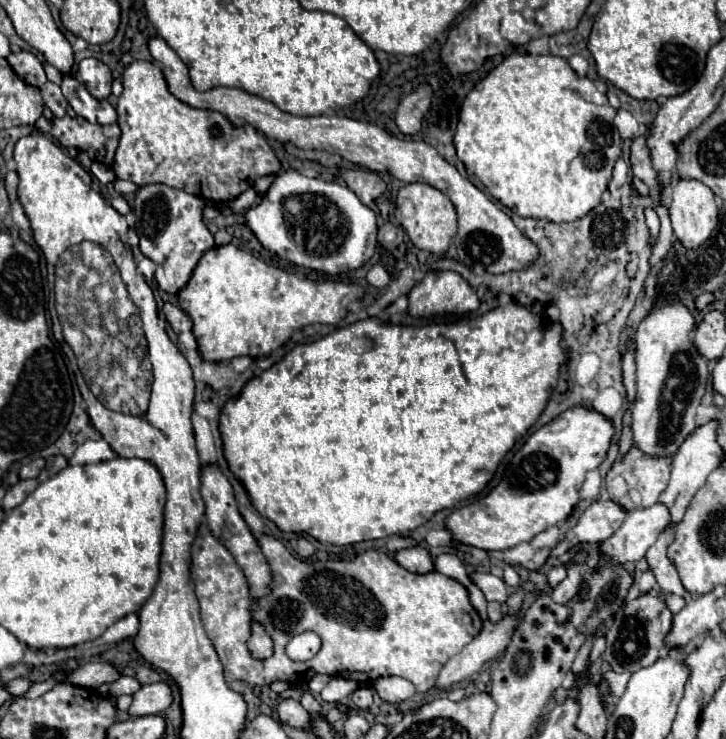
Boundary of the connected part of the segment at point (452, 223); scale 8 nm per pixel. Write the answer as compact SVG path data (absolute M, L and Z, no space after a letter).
M411 183L399 189L395 217L403 225L411 243L423 251L445 253L453 235L457 233L457 213L453 203L445 193L425 183Z

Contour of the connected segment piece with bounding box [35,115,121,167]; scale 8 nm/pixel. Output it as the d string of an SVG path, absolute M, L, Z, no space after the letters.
M39 117L35 127L43 133L49 133L55 137L63 147L77 147L93 159L107 167L113 165L115 151L119 145L121 129L119 125L99 125L89 123L83 117L53 117L47 121L45 117Z

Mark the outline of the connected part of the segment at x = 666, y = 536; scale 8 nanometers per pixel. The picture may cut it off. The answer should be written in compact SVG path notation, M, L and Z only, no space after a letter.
M667 529L659 535L659 539L655 541L655 545L649 547L645 559L649 563L649 569L653 571L659 587L663 591L669 591L669 593L675 593L675 595L681 595L681 597L689 597L687 591L683 589L679 577L677 577L677 571L673 567L673 563L667 559L665 555L665 549L669 547L669 543L673 541L673 529Z

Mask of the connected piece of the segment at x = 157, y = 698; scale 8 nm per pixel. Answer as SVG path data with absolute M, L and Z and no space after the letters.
M167 683L143 685L135 695L129 707L129 715L155 715L165 711L173 701L171 687Z

